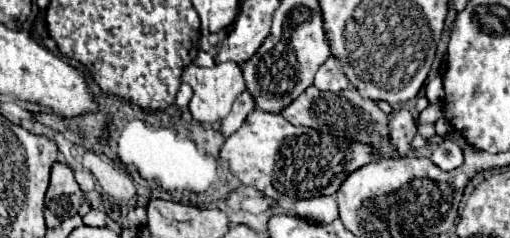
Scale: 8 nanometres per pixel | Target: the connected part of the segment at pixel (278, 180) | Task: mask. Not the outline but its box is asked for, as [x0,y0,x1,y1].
[221,110,381,200]

